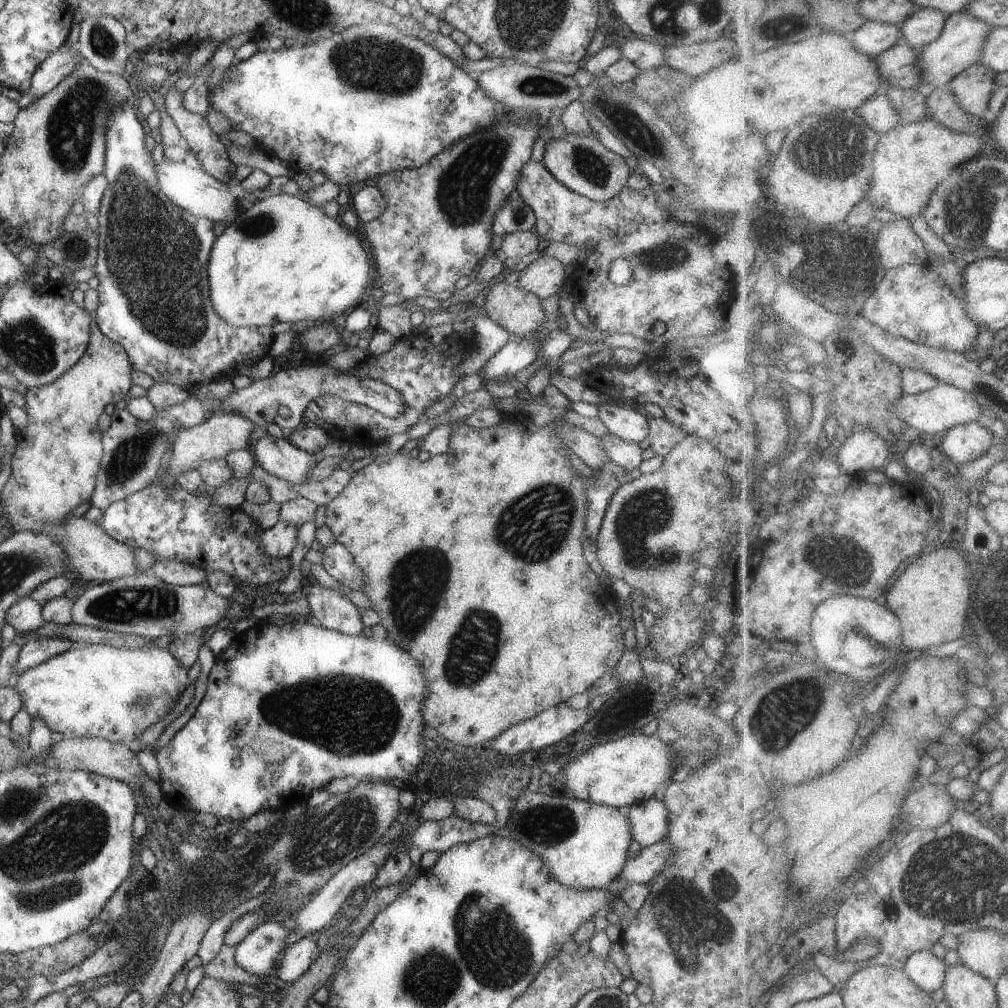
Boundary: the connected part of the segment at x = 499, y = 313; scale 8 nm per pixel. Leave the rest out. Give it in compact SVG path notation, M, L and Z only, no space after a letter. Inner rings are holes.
M505 281L492 286L490 292L487 292L487 290L483 292L487 294L484 304L486 314L494 323L502 326L511 336L529 337L545 327L547 317L544 315L544 309L542 309L542 300L535 294L524 292L518 286L508 284Z

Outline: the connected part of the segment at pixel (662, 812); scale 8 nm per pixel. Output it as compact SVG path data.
M656 798L634 803L627 809L631 835L641 847L649 847L669 835L669 814L665 802Z

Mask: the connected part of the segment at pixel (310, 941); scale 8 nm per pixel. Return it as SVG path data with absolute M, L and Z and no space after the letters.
M302 937L286 947L275 965L275 978L291 983L298 980L320 956L321 950L318 947L316 937Z

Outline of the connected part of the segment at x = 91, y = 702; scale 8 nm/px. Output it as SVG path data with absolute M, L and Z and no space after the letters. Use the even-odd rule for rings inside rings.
M91 644L81 649L68 649L59 655L53 656L45 660L42 664L34 665L32 668L27 668L25 671L19 672L14 676L14 688L20 693L23 709L30 714L33 719L40 719L44 722L52 732L60 732L66 739L73 738L97 738L104 739L113 743L127 743L134 742L146 728L150 728L152 724L156 724L159 720L164 718L166 714L172 711L176 706L178 699L181 697L184 690L188 687L188 669L184 668L175 658L170 654L166 646L148 647L144 649L121 649L118 647L111 647L108 645Z

